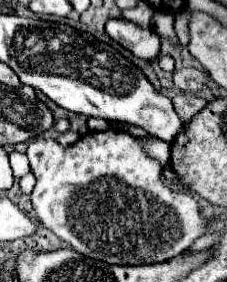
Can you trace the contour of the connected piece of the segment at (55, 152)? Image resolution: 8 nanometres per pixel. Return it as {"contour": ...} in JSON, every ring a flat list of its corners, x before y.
{"contour":[[87,132,73,146,39,138,29,144,27,156,37,178,31,202,39,222,83,256,107,264,157,264,179,256,205,232,197,200,189,192,171,190,161,178,159,162,149,158,139,138,127,132]]}

